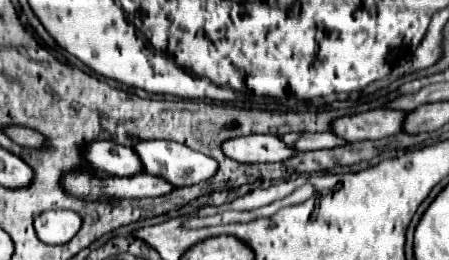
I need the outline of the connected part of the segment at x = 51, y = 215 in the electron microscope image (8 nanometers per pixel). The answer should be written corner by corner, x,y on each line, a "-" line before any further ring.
49,210
33,222
37,238
45,244
65,244
81,228
81,216
73,210

